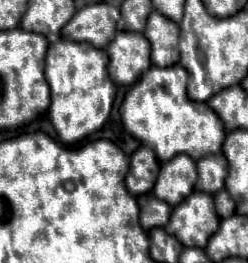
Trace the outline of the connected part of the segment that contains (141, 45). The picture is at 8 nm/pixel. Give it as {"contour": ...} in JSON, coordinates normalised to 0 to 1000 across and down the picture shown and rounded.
{"contour":[[[472,122],[431,183],[440,297],[464,319],[528,327],[609,251],[601,160],[560,122]]]}

